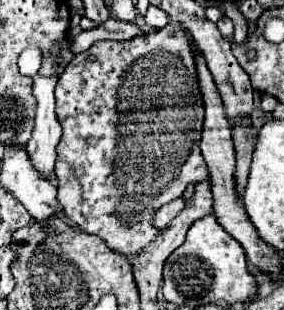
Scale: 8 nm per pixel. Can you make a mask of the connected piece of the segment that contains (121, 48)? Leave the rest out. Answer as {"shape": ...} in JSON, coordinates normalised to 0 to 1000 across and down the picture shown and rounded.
{"shape":[[[592,74],[563,100],[528,100],[514,113],[472,119],[458,132],[345,132],[310,165],[275,171],[254,203],[225,223],[197,268],[197,371],[225,416],[211,468],[204,468],[204,519],[197,519],[197,577],[204,577],[204,648],[232,687],[289,745],[317,758],[345,758],[394,810],[423,823],[486,816],[521,790],[521,777],[542,777],[556,745],[535,726],[535,687],[563,674],[570,661],[599,655],[606,642],[641,635],[655,603],[690,584],[718,584],[732,571],[732,545],[718,526],[718,506],[704,494],[704,448],[711,448],[711,410],[718,410],[718,326],[697,281],[697,235],[690,235],[690,197],[683,197],[683,139],[662,119],[662,100],[634,74]]]}

